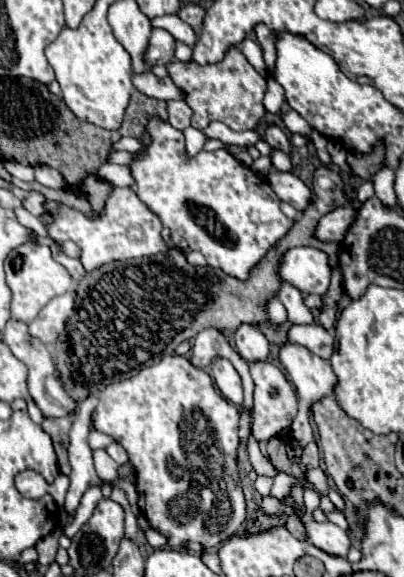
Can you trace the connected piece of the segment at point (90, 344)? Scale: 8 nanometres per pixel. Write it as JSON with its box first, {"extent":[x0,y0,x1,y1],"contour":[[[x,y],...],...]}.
{"extent":[56,168,360,400],"contour":[[[316,168],[314,178],[312,178],[312,192],[314,192],[314,198],[308,204],[308,208],[300,214],[302,218],[298,218],[292,224],[292,228],[288,230],[288,234],[284,238],[280,238],[276,242],[276,246],[272,246],[266,252],[264,260],[260,260],[256,264],[256,268],[252,268],[250,278],[244,282],[236,280],[236,286],[230,280],[226,280],[224,272],[220,272],[220,276],[218,276],[218,270],[214,270],[210,266],[200,268],[200,266],[188,264],[184,252],[180,252],[178,248],[170,248],[168,252],[156,254],[150,258],[110,262],[110,264],[104,264],[102,268],[86,274],[76,288],[74,314],[68,318],[66,330],[56,340],[56,364],[60,370],[60,380],[64,384],[64,390],[74,400],[84,400],[88,394],[96,392],[96,386],[100,392],[114,380],[124,380],[124,378],[138,374],[142,366],[152,366],[156,360],[172,354],[180,342],[194,338],[204,328],[218,328],[222,332],[228,332],[228,330],[238,328],[244,322],[248,322],[248,324],[264,322],[266,320],[264,304],[272,294],[278,292],[278,288],[282,284],[278,278],[278,262],[280,262],[280,256],[288,248],[314,246],[328,254],[330,264],[338,264],[338,244],[322,244],[320,240],[316,240],[314,238],[316,222],[326,212],[330,212],[338,206],[358,208],[360,202],[354,202],[346,196],[346,184],[344,184],[342,176],[330,168]]]}

